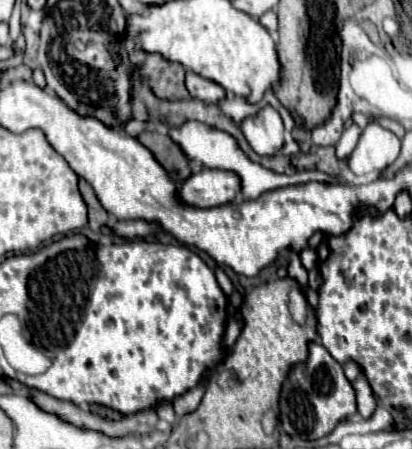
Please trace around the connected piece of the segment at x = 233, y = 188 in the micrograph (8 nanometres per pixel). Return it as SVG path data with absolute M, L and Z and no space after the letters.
M201 169L199 173L193 173L179 189L181 199L193 207L219 207L231 203L239 193L239 175L223 169Z

